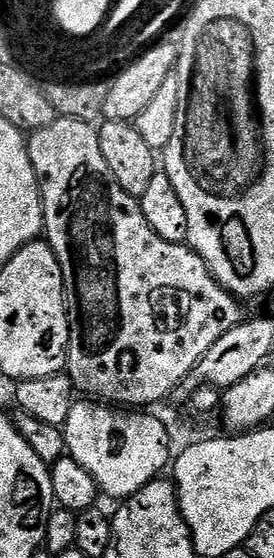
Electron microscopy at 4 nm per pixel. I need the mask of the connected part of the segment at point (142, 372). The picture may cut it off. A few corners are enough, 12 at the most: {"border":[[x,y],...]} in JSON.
{"border":[[91,123],[27,136],[77,392],[148,409],[242,321]]}

